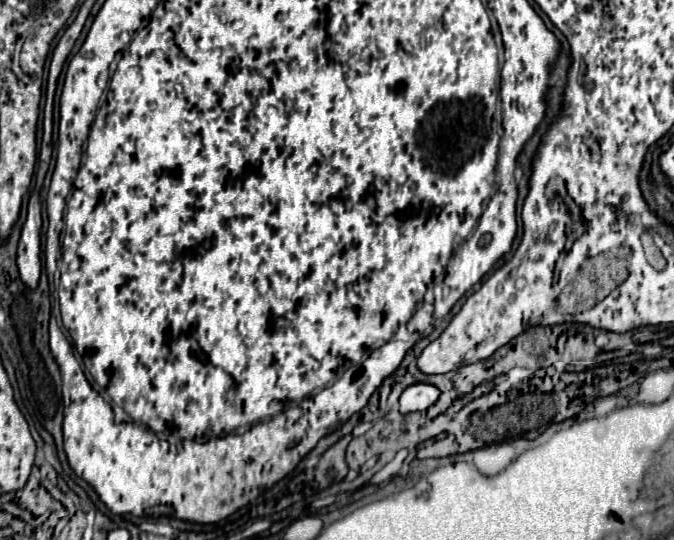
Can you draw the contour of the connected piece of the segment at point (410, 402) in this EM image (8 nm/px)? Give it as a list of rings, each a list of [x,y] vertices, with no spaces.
[[[413,384],[405,388],[405,392],[399,398],[399,412],[409,414],[409,412],[423,412],[429,406],[433,406],[439,398],[439,390],[431,384]]]

